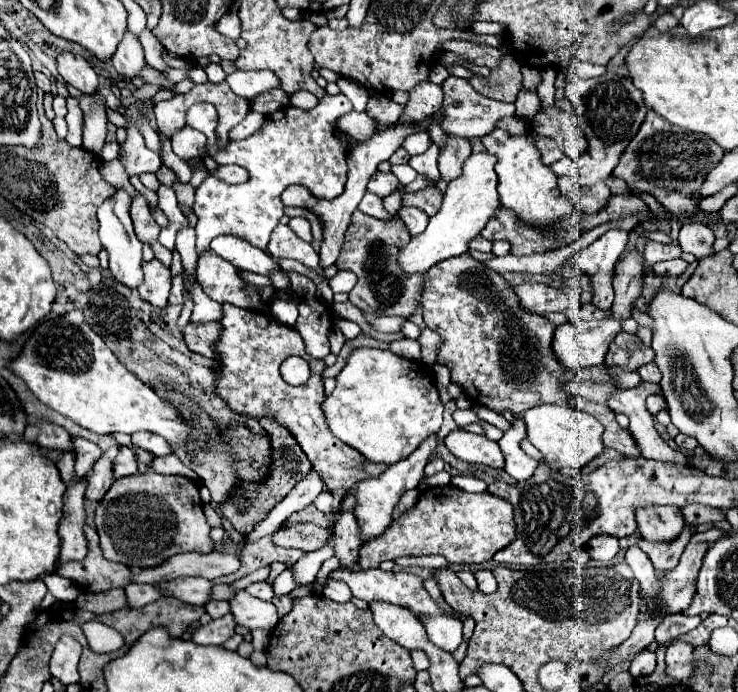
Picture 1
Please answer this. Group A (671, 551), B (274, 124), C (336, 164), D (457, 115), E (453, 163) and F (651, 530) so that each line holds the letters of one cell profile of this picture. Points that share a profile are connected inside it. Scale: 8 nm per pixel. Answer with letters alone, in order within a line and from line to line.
A
B C
D
E
F

